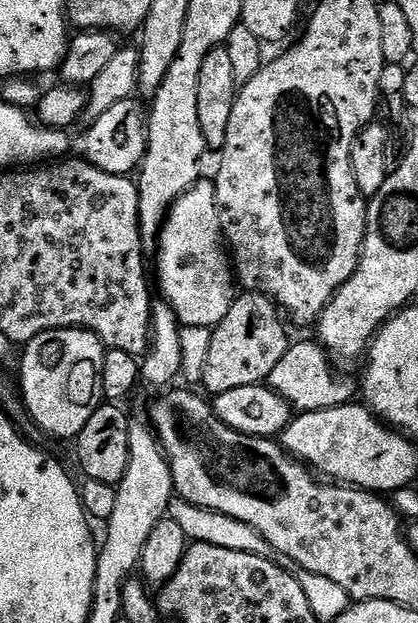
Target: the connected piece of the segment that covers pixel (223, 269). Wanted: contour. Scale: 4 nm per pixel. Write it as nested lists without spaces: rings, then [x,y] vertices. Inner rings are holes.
[[[198,180],[170,208],[158,234],[157,249],[161,300],[172,307],[179,325],[213,330],[228,315],[236,296],[236,274],[224,244],[213,180]]]

